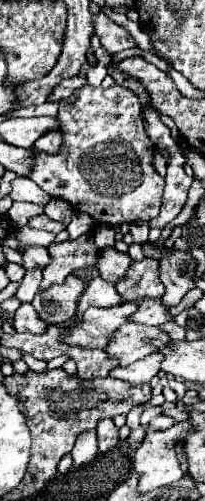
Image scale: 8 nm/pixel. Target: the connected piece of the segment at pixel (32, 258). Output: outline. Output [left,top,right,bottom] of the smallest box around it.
[22,246,50,270]

